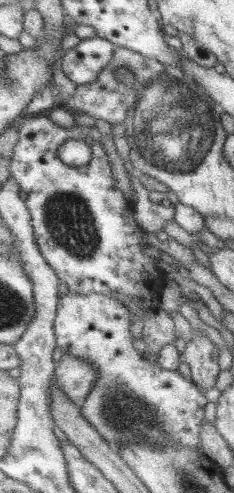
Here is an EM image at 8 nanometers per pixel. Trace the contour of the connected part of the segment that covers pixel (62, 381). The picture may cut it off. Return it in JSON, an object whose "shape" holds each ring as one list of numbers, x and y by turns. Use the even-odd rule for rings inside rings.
{"shape":[[66,353,57,362,55,377,57,385,67,398,78,407,82,407,92,392,98,374,89,361]]}

